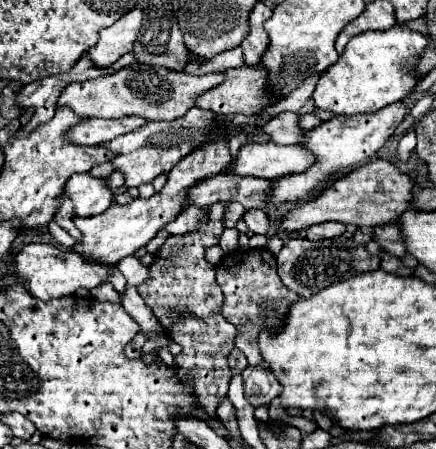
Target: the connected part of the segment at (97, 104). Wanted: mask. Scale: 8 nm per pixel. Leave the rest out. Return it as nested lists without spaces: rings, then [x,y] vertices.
[[[132,65],[132,69],[118,69],[104,77],[96,77],[84,83],[66,85],[58,99],[58,107],[70,107],[78,117],[102,117],[118,119],[126,115],[136,115],[152,121],[174,121],[184,117],[184,113],[194,107],[194,97],[216,87],[222,81],[222,73],[192,77],[186,73],[174,73],[166,67],[152,65]]]

